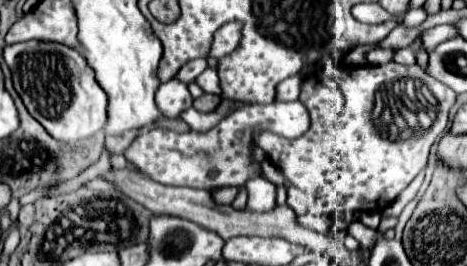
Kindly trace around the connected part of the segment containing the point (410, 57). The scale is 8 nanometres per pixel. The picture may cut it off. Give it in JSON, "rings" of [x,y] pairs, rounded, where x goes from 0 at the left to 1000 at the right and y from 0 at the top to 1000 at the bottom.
{"rings":[[[895,132],[874,177],[852,184],[848,207],[844,207],[844,229],[861,237],[861,244],[891,244],[891,199],[895,192],[908,192],[908,177],[904,177],[904,132]]]}

